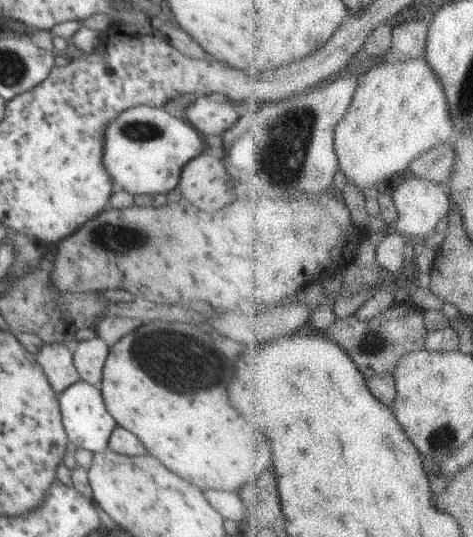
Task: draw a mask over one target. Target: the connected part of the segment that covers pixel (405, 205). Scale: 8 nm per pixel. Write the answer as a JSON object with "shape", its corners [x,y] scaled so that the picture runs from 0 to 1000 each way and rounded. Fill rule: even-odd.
{"shape":[[[879,330],[860,335],[831,359],[844,397],[844,412],[833,417],[835,430],[848,438],[867,438],[877,443],[888,438],[894,441],[911,438],[928,423],[928,415],[945,406],[953,385],[958,385],[949,359],[947,346],[907,337],[907,333]]]}

